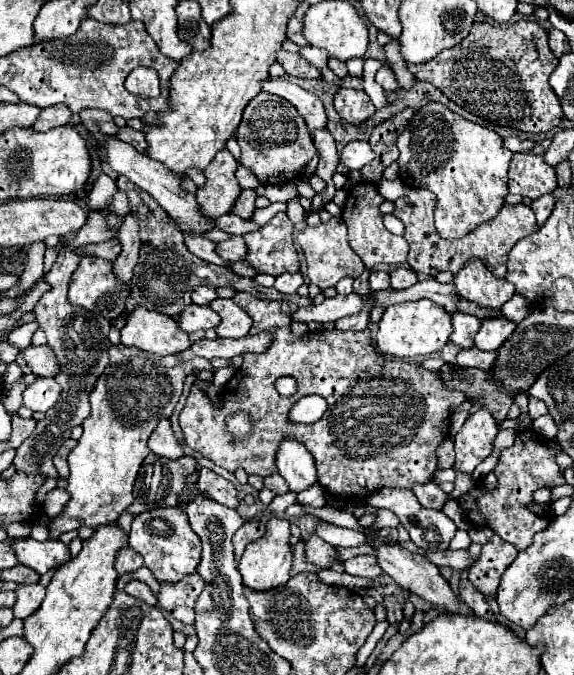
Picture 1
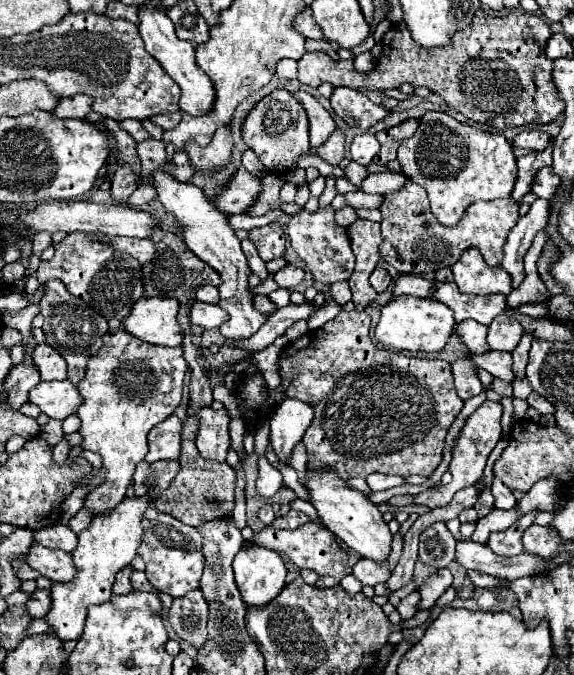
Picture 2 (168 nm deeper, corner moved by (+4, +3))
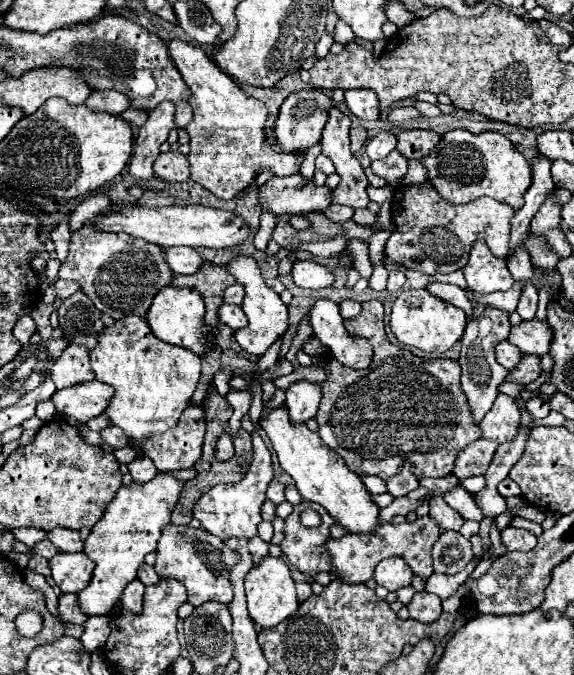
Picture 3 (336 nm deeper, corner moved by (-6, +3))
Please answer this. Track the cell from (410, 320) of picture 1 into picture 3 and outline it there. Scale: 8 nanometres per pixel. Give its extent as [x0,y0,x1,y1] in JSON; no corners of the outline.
[390,289,468,353]

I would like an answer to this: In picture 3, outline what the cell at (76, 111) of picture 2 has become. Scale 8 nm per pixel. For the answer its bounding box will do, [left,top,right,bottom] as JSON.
[86,91,130,115]

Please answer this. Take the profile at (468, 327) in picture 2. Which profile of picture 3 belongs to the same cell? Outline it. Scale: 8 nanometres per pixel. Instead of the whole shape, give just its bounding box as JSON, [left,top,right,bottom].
[496,341,522,371]

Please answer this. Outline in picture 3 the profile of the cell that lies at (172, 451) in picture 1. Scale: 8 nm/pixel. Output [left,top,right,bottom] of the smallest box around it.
[140,407,204,471]

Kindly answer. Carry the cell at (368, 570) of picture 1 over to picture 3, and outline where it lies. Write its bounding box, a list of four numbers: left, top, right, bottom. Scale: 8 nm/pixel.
[374,557,412,591]

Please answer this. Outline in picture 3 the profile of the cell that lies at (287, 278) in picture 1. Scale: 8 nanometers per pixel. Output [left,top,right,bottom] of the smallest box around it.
[292,261,334,289]

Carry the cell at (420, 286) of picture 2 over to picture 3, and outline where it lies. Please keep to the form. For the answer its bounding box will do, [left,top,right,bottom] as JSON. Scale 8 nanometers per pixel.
[426,283,474,317]

